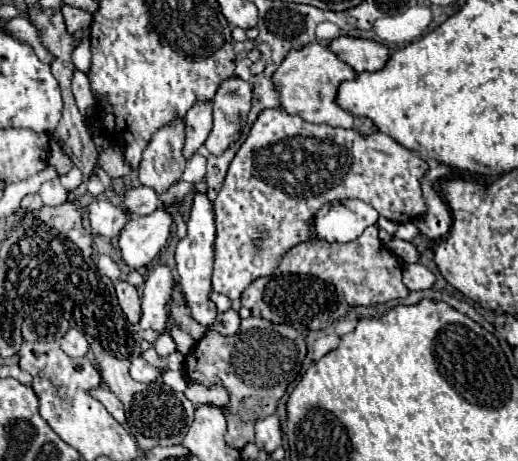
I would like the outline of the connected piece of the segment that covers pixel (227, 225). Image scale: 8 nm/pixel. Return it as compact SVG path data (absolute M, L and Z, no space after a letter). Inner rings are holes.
M280 108L264 110L254 122L248 140L234 156L226 182L224 198L218 196L214 204L216 214L216 260L212 274L214 292L226 294L232 300L240 298L242 290L260 276L270 276L280 264L284 252L292 246L306 242L306 222L314 216L314 210L344 198L358 198L376 208L376 212L392 222L410 222L424 212L424 198L420 192L420 178L426 172L426 162L412 150L400 146L390 136L376 132L362 136L354 130L332 128L328 124L310 124L300 116L292 116Z

